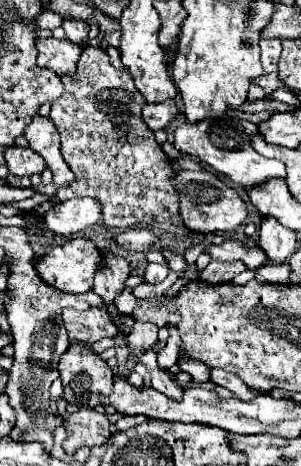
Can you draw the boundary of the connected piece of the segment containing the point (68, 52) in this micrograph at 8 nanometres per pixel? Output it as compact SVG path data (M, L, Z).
M39 39L37 41L39 57L37 65L55 71L57 75L75 75L77 61L81 57L83 47L77 43L71 43L67 39Z

